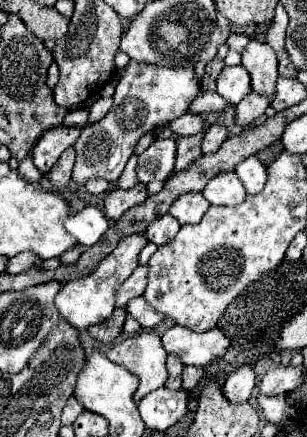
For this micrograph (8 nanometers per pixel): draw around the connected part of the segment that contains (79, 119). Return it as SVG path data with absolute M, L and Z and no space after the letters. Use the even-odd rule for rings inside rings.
M75 108L75 110L69 110L69 114L65 116L65 126L87 126L89 124L89 108Z

